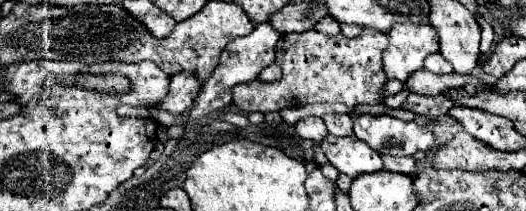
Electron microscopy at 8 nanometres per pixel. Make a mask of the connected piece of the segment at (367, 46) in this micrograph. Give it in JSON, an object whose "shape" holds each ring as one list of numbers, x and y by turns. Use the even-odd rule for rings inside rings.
{"shape":[[362,28,356,38,346,38,342,34,326,36,316,30,280,36,276,44,276,64,282,68,282,78,274,84,264,84,260,80,240,84,234,88,234,104,246,114,278,112,282,108,314,102,342,102,348,106,384,104,382,90,388,78,382,52,386,44,386,34,372,28]]}

